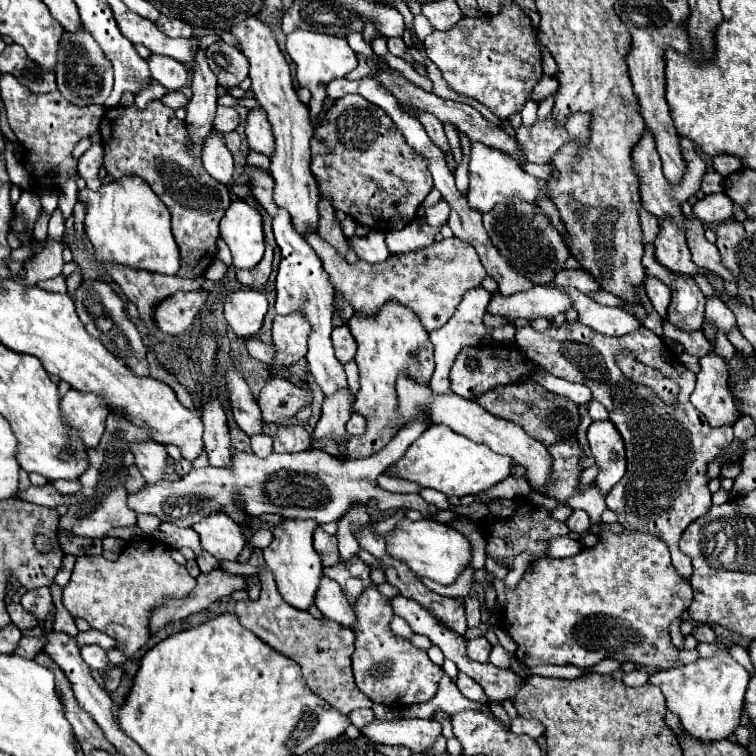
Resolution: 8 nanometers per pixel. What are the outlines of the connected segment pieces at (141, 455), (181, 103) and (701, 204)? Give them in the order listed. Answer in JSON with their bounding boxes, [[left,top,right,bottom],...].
[[131,441,167,483],[163,91,187,109],[693,193,733,223]]

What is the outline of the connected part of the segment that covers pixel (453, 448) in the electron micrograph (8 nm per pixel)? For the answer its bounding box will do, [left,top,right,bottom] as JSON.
[391,425,511,497]

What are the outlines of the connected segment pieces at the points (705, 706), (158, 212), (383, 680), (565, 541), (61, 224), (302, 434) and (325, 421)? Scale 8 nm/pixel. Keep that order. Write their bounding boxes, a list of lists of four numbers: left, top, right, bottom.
[[647,643,749,743],[79,175,179,275],[353,585,443,707],[549,537,581,557],[49,209,65,239],[273,423,311,453],[313,389,351,439]]

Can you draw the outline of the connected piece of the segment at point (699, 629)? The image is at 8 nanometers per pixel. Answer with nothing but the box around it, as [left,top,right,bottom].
[693,625,715,643]

